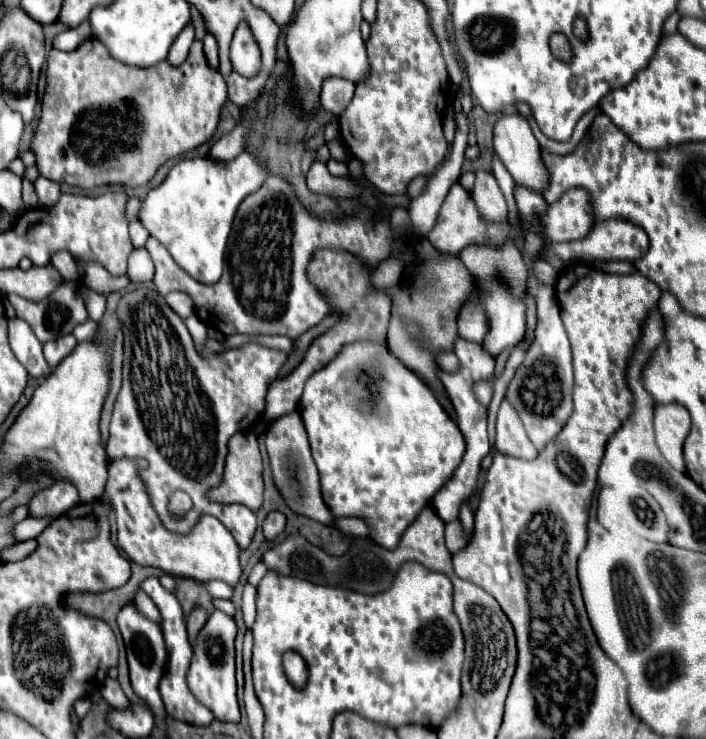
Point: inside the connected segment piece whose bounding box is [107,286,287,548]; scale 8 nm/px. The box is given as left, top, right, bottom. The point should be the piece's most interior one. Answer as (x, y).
(177, 410)

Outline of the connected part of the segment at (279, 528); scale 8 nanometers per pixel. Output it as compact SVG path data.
M271 512L267 518L265 518L265 524L263 524L263 534L265 538L275 538L277 534L281 534L285 528L285 516L281 512Z

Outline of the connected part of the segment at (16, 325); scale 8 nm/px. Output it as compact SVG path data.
M21 318L9 320L9 344L11 344L11 350L17 356L17 360L29 372L29 376L41 378L51 372L49 364L45 362L45 356L43 356L43 344L37 340L31 326L27 322L23 322Z

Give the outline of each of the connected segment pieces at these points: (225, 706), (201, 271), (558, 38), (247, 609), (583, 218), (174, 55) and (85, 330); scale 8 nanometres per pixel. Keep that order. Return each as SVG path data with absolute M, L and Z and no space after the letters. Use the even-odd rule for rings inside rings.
M215 610L197 636L197 646L193 650L191 668L187 674L187 684L195 694L195 698L201 704L205 704L215 714L217 720L223 720L223 722L239 722L241 718L237 694L235 694L237 690L235 688L235 648L233 648L235 634L237 634L235 620L229 614Z
M241 152L237 158L217 162L209 156L181 160L167 178L143 200L139 220L195 280L215 284L221 278L227 238L241 200L253 194L269 176L269 166L255 154Z
M553 34L551 52L553 52L557 58L565 60L565 62L569 62L569 60L573 58L573 50L571 50L571 44L569 44L569 40L567 40L563 34Z
M247 584L245 590L243 590L241 610L243 610L243 618L245 618L247 628L251 628L253 622L255 622L255 588L251 584Z
M581 188L565 192L559 202L549 206L549 212L541 220L541 225L553 242L585 238L594 225L589 194Z
M189 22L189 26L185 26L185 30L177 36L177 42L173 42L167 60L169 60L171 64L175 64L175 66L181 64L181 62L187 58L187 52L189 52L189 48L191 48L191 42L193 42L193 40L195 40L195 28L193 28L193 24Z
M89 318L89 320L87 320L87 322L83 322L81 326L77 326L77 328L73 330L73 334L75 334L75 338L77 338L77 340L91 342L91 340L95 340L97 330L99 330L99 324L97 324L97 322L93 322L93 320Z

